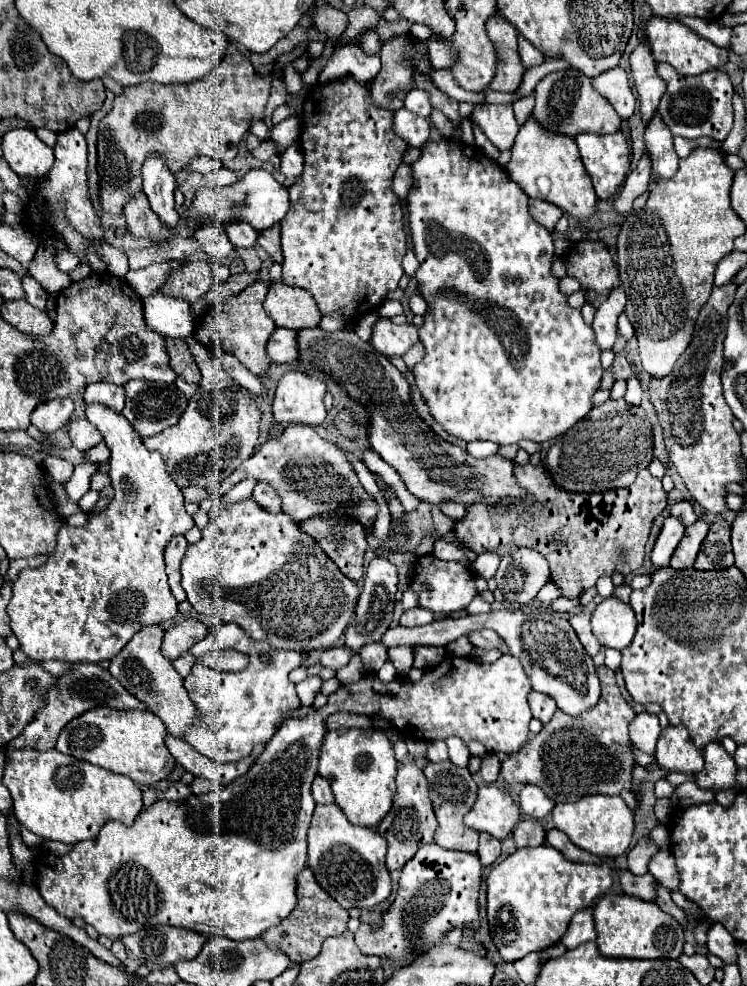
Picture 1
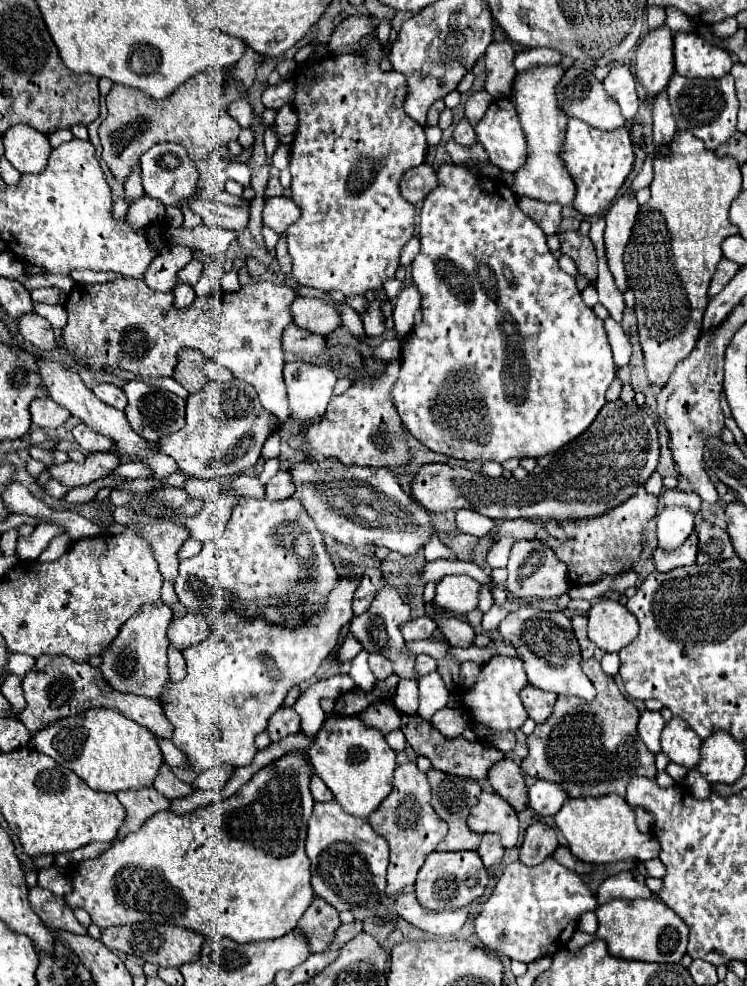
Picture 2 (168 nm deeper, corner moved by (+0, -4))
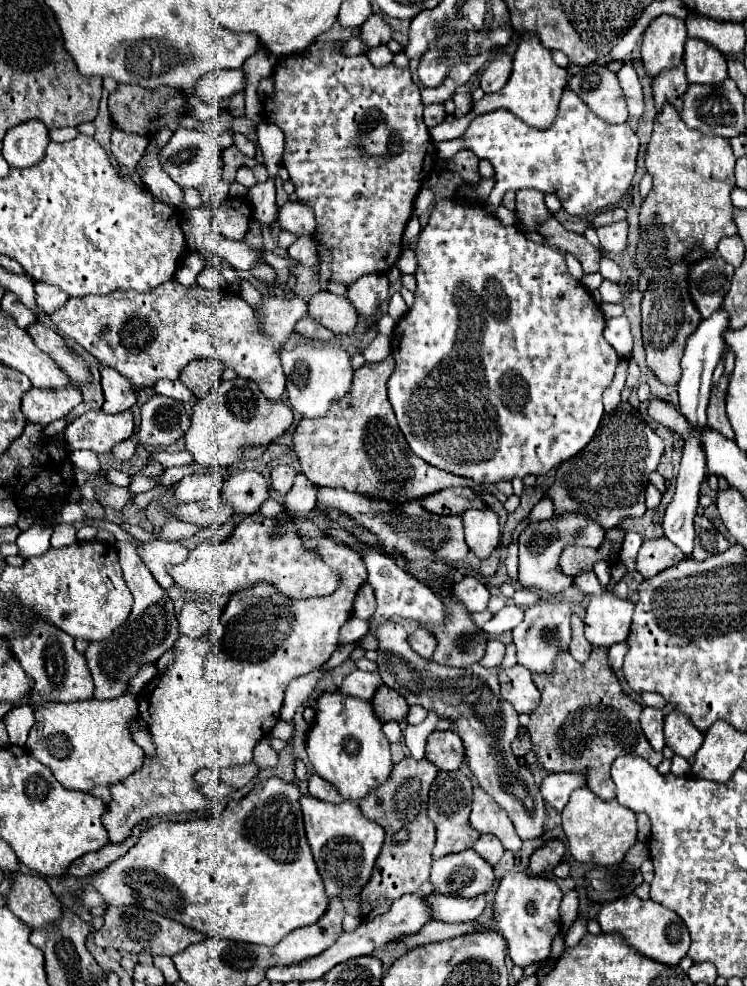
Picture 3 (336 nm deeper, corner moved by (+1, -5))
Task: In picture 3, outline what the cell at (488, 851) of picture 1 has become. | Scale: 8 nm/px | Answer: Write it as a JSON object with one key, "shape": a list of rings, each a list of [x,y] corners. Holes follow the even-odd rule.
{"shape":[[[482,834],[482,836],[478,838],[474,850],[476,850],[488,864],[492,864],[492,866],[494,866],[494,864],[502,858],[502,854],[504,854],[502,842],[500,842],[496,836],[492,836],[492,834]]]}

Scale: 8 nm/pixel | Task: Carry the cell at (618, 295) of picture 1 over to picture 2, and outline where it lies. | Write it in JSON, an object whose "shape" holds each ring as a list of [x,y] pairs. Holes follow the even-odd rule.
{"shape":[[[623,195],[615,201],[615,205],[607,211],[607,227],[605,227],[605,253],[607,253],[607,263],[609,269],[615,277],[615,283],[621,293],[627,291],[627,281],[625,281],[625,267],[623,267],[623,251],[625,245],[629,243],[631,229],[637,217],[639,205],[637,199],[631,195]]]}

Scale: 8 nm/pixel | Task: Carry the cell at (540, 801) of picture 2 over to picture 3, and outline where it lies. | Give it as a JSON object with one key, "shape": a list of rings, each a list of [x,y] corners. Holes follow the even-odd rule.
{"shape":[[[576,772],[548,774],[540,784],[540,792],[546,804],[550,804],[556,810],[562,810],[568,804],[570,794],[582,786],[584,786],[584,774],[576,774]]]}

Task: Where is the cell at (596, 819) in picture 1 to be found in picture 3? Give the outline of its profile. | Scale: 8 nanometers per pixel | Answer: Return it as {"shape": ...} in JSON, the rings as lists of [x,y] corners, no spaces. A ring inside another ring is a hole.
{"shape":[[[588,788],[572,792],[568,806],[562,810],[562,828],[572,858],[594,866],[620,864],[626,850],[636,842],[636,814],[618,804],[618,800],[600,800]]]}

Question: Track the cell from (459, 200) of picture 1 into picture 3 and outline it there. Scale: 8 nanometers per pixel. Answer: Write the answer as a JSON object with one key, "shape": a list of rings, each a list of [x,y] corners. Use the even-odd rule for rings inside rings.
{"shape":[[[444,198],[436,202],[426,228],[420,232],[414,252],[418,258],[418,268],[414,274],[418,282],[418,288],[414,292],[416,300],[414,308],[410,308],[408,314],[394,328],[392,356],[396,360],[396,368],[388,380],[388,398],[396,412],[398,426],[406,436],[412,452],[444,472],[468,476],[484,484],[512,480],[514,476],[524,478],[526,474],[546,474],[550,468],[556,468],[560,462],[572,458],[572,454],[578,454],[598,430],[600,418],[604,414],[602,392],[612,382],[620,356],[602,336],[604,316],[600,312],[600,306],[594,302],[590,292],[568,274],[564,254],[560,250],[554,250],[552,246],[528,240],[518,226],[504,226],[496,214],[488,212],[478,202],[462,202],[458,198]]]}

